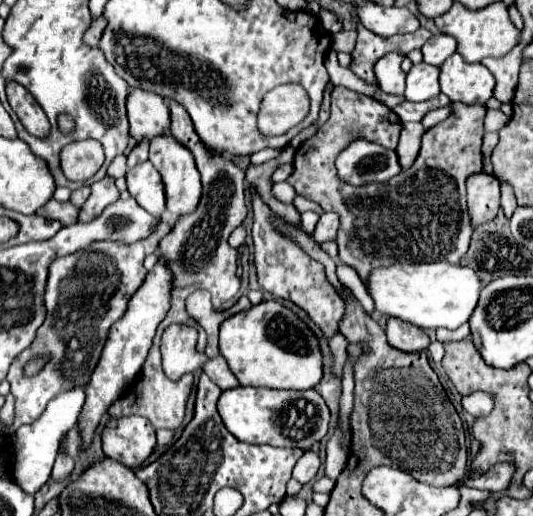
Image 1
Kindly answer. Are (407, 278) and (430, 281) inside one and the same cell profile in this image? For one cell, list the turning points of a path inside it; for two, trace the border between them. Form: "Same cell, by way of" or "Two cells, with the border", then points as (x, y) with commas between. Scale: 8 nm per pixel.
Same cell, by way of (418, 281)

